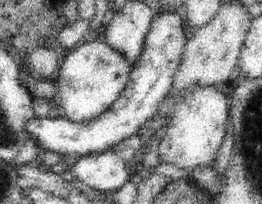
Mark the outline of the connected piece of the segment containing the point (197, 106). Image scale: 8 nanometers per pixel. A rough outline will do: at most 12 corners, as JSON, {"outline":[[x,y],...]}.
{"outline":[[191,85],[158,145],[161,162],[189,173],[215,165],[229,101]]}

